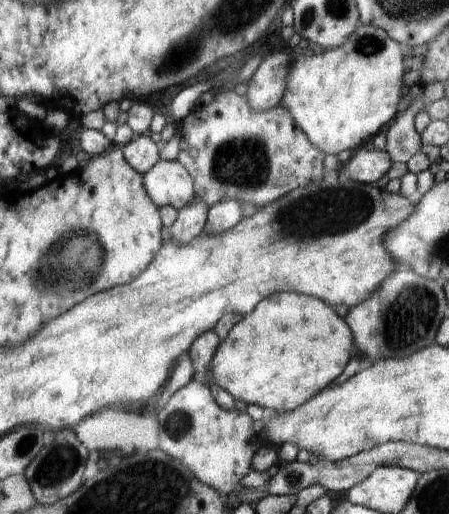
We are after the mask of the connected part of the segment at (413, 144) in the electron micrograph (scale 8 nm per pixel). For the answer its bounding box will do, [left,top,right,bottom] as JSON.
[385,97,424,165]

